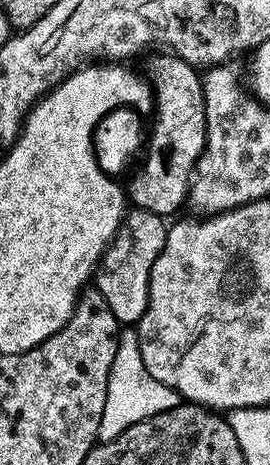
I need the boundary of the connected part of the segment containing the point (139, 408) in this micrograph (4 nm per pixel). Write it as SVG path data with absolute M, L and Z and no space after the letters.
M125 327L120 330L115 351L115 363L111 363L109 382L107 383L107 403L103 407L103 419L97 432L98 442L115 439L127 427L139 423L143 419L151 419L151 415L159 415L163 411L171 411L171 407L182 404L183 398L172 385L159 383L155 375L147 371L143 363L141 348L137 342L137 330Z

